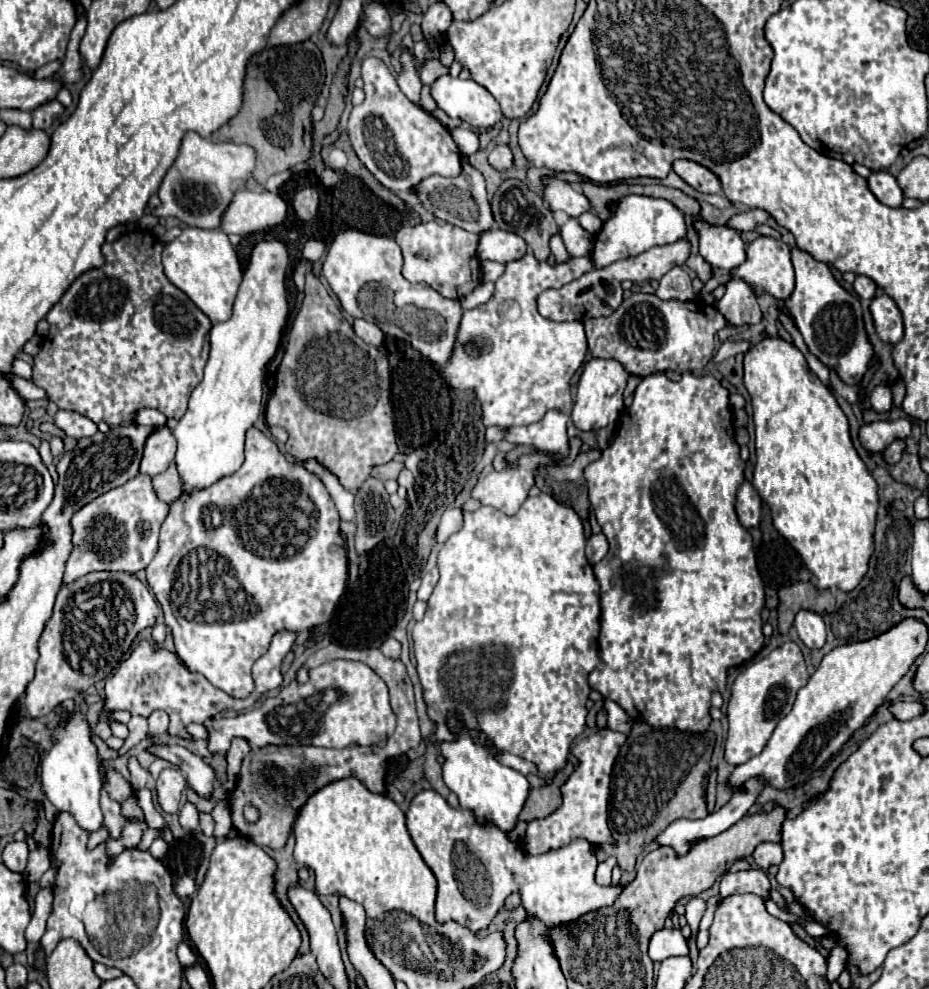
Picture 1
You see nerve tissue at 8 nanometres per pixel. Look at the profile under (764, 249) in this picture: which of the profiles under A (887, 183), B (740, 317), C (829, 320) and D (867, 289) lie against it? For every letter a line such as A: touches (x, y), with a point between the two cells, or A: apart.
A: apart
B: touches (742, 281)
C: touches (793, 274)
D: apart

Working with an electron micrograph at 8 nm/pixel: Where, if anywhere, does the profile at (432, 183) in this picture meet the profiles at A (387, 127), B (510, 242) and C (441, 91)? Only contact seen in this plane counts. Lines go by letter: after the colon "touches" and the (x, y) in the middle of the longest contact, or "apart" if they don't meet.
A: touches (439, 175)
B: touches (488, 230)
C: apart

